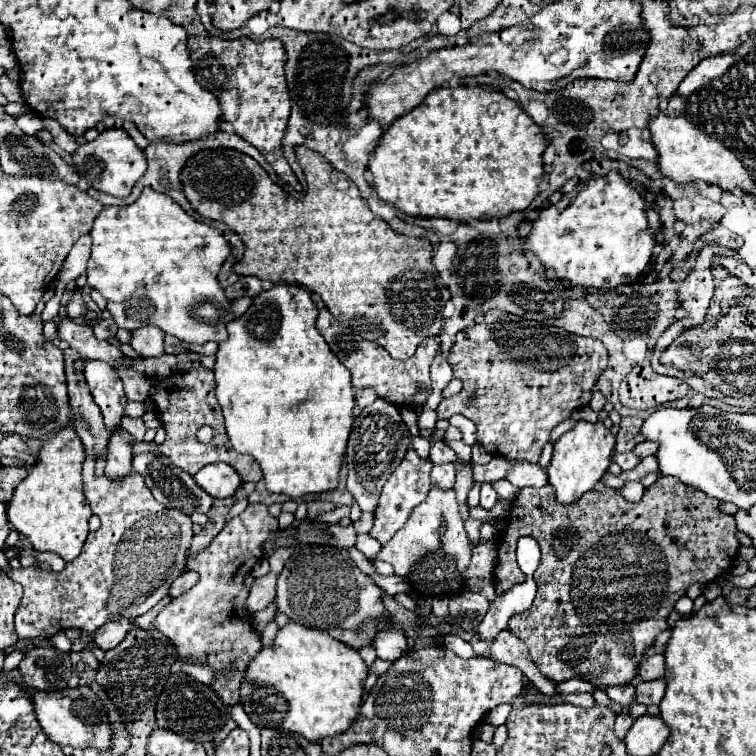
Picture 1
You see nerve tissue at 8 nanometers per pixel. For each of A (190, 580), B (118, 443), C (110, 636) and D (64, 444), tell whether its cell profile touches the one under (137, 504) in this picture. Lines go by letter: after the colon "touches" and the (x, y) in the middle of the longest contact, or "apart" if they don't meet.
A: touches (174, 580)
B: touches (117, 478)
C: touches (111, 621)
D: touches (82, 487)

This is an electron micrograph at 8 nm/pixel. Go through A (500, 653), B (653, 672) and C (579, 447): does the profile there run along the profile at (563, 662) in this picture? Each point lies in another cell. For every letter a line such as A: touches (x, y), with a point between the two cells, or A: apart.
A: touches (530, 656)
B: touches (639, 665)
C: touches (573, 501)

